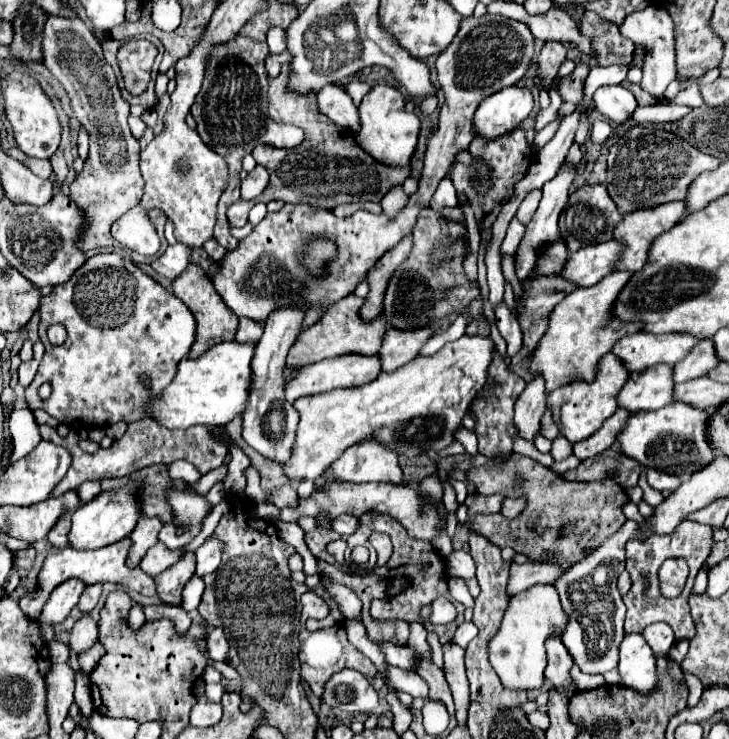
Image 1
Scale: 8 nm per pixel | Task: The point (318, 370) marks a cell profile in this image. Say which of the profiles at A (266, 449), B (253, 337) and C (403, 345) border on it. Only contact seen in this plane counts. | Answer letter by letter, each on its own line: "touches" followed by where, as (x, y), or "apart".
A: touches (285, 395)
B: apart
C: touches (379, 363)

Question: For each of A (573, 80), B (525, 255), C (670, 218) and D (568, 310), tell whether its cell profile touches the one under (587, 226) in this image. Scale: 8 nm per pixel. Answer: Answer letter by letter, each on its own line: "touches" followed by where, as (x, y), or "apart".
A: apart
B: touches (560, 213)
C: touches (615, 226)
D: apart

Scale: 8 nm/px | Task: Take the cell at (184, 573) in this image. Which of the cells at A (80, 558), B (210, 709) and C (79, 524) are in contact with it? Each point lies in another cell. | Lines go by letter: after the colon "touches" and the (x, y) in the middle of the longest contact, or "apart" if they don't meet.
A: touches (155, 585)
B: apart
C: apart

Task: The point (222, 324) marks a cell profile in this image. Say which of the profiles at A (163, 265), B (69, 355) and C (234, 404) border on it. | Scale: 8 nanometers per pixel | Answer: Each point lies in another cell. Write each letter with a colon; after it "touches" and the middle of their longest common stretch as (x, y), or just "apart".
A: touches (181, 271)
B: touches (192, 315)
C: touches (210, 346)

